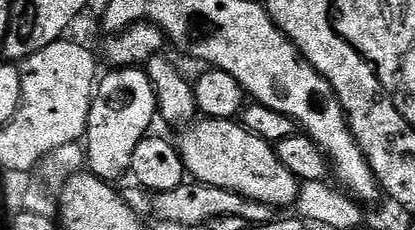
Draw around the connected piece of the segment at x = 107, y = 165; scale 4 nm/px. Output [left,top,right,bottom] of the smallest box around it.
[83,66,158,184]

